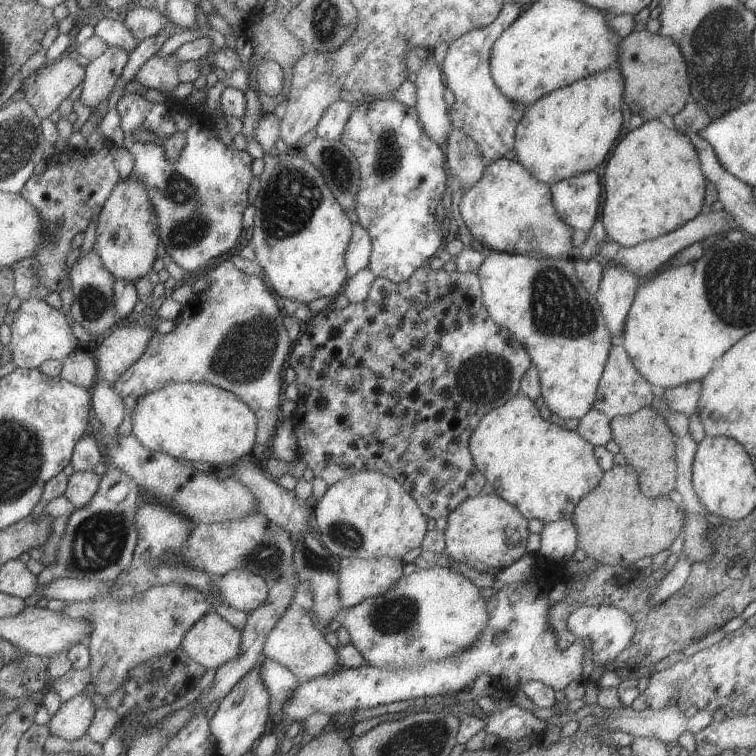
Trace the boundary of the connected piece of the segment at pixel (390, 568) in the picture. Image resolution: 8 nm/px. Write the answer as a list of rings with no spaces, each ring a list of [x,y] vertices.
[[[340,558],[337,566],[337,594],[341,610],[363,602],[365,598],[378,598],[401,578],[403,562],[400,558],[360,559]]]

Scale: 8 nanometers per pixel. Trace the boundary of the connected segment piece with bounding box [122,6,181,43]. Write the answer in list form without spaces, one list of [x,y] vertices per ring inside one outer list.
[[[130,6],[122,23],[138,43],[149,36],[157,36],[161,31],[163,34],[169,34],[169,37],[175,32],[181,31],[173,26],[169,19],[160,14],[155,7]]]

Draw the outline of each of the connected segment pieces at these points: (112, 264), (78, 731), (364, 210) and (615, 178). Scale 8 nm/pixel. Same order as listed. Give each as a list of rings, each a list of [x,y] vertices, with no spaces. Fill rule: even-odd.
[[[133,174],[117,181],[109,192],[101,212],[97,215],[95,227],[92,249],[113,278],[134,283],[151,270],[156,258],[155,250],[160,241],[159,224],[145,186]]]
[[[81,693],[69,698],[49,718],[49,734],[63,740],[77,740],[86,734],[95,710],[87,694]]]
[[[395,99],[364,100],[363,104],[359,104],[349,114],[340,141],[358,162],[360,189],[355,194],[353,206],[358,222],[365,228],[371,241],[367,268],[375,277],[387,279],[392,283],[401,282],[409,278],[417,266],[437,255],[445,236],[444,225],[437,221],[435,214],[435,208],[441,204],[449,180],[444,151],[433,140],[427,138],[427,134],[419,124],[416,109],[405,106]]]
[[[659,119],[644,120],[641,126],[631,129],[615,144],[615,150],[603,168],[601,181],[605,190],[601,220],[606,238],[624,247],[637,246],[646,240],[669,234],[701,213],[705,204],[707,180],[701,172],[699,158],[691,140],[675,128],[667,128]]]

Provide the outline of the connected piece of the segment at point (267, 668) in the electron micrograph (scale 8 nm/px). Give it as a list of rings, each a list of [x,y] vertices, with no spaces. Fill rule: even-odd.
[[[264,658],[259,664],[259,678],[268,690],[271,701],[276,709],[280,708],[283,702],[289,698],[289,694],[293,694],[293,690],[297,688],[299,679],[287,670],[285,666],[277,664],[271,658]]]

